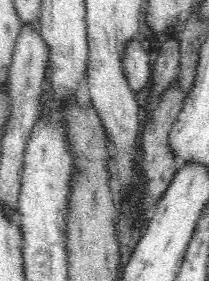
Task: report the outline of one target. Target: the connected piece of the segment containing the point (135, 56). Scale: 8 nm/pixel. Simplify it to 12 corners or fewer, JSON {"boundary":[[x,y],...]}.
{"boundary":[[138,35],[125,42],[121,69],[131,89],[149,88],[152,70]]}

